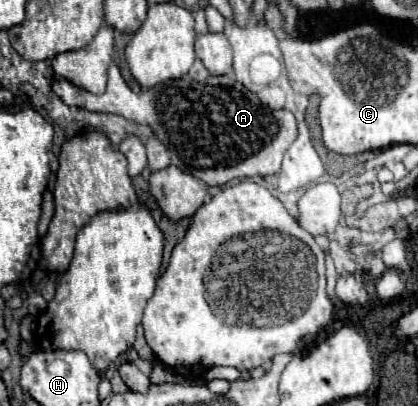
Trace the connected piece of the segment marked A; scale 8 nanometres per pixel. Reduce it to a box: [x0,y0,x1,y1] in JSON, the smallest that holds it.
[53,63,297,185]

